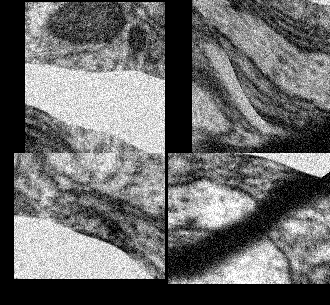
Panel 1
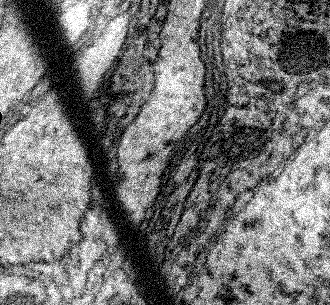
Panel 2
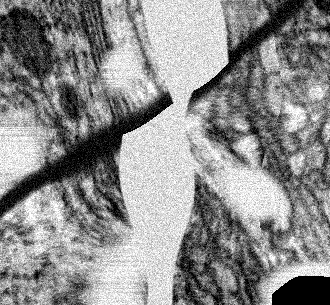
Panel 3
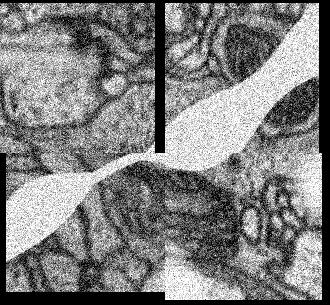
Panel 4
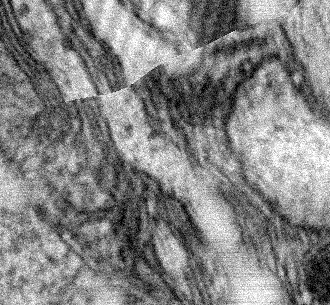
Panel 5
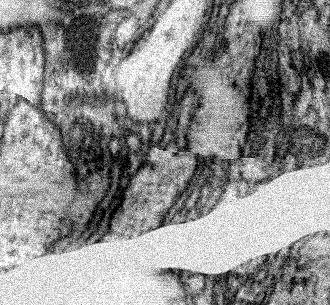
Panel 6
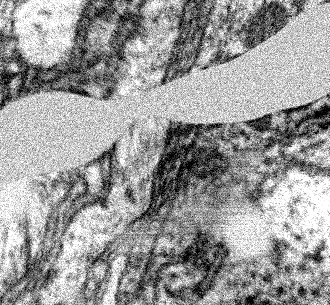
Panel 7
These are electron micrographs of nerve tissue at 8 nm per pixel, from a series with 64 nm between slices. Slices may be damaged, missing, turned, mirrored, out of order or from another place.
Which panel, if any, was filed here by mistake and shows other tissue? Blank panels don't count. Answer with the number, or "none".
4

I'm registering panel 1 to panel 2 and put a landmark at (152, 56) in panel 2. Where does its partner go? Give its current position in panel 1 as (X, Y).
(266, 84)

